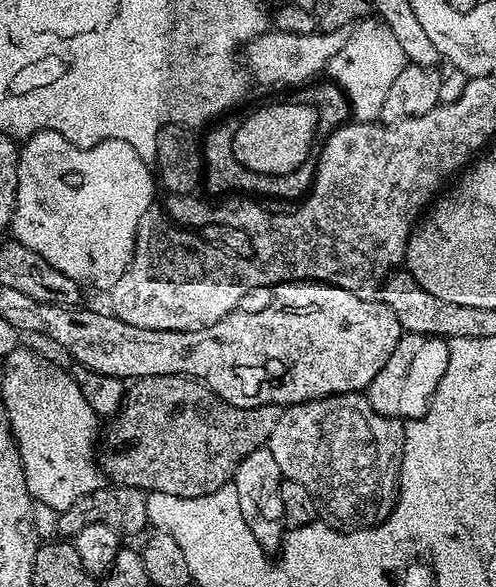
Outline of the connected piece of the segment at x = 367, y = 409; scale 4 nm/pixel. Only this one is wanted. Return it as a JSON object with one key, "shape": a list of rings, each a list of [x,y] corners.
{"shape":[[[365,394],[329,395],[307,403],[291,403],[283,410],[268,446],[272,457],[276,457],[276,465],[280,465],[283,479],[294,479],[311,491],[335,524],[357,529],[380,523],[398,504],[402,453],[406,449],[404,427],[399,420],[376,413]]]}

